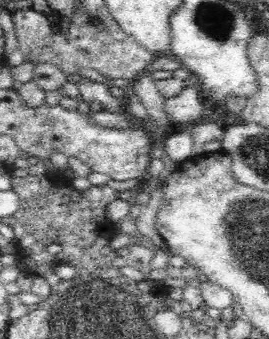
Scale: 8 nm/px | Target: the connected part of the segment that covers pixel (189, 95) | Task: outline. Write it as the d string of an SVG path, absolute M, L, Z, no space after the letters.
M189 81L176 96L165 100L164 110L169 120L177 122L198 123L203 120L204 105L199 97L200 88L194 81Z

